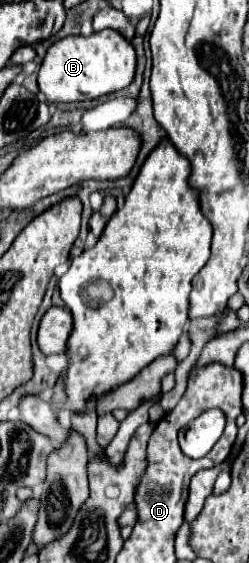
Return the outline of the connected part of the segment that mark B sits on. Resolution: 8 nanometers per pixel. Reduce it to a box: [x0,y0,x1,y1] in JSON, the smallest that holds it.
[38,29,136,103]

